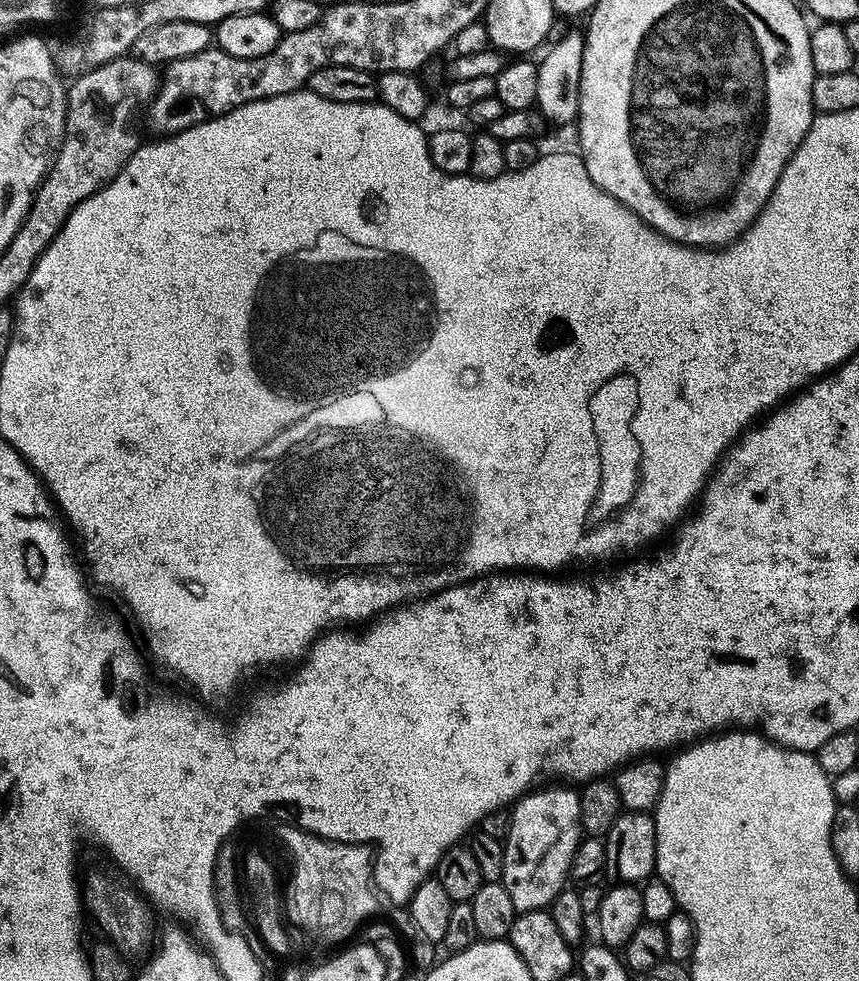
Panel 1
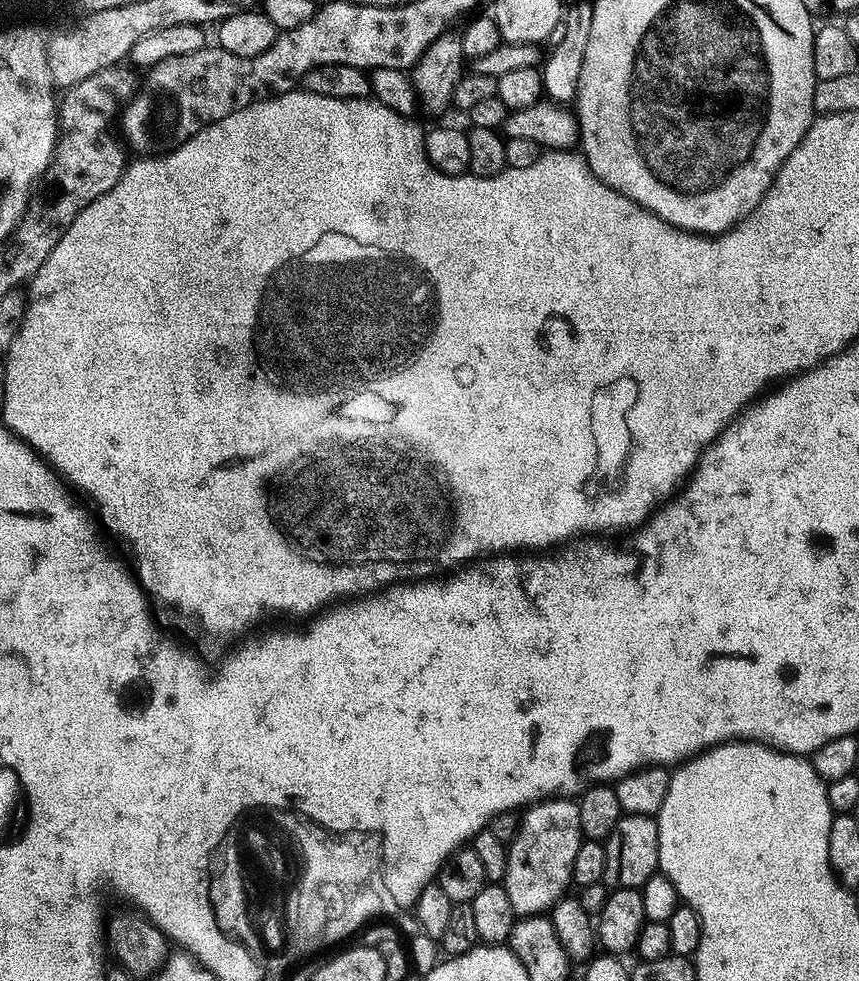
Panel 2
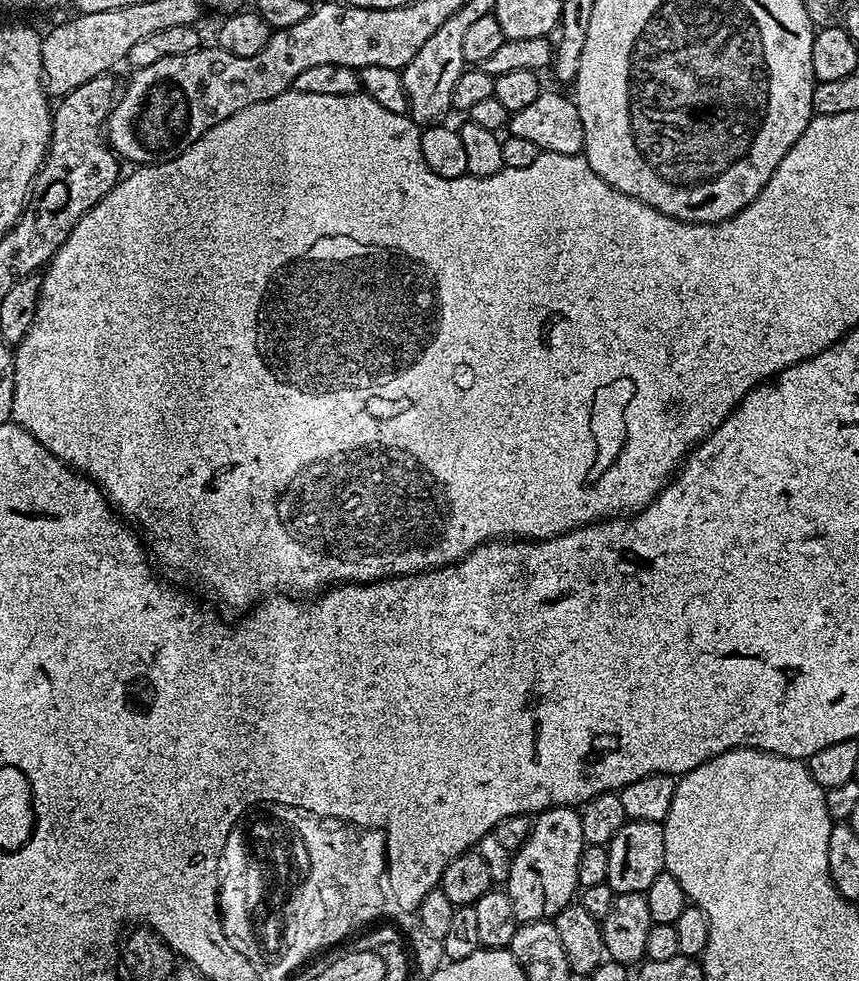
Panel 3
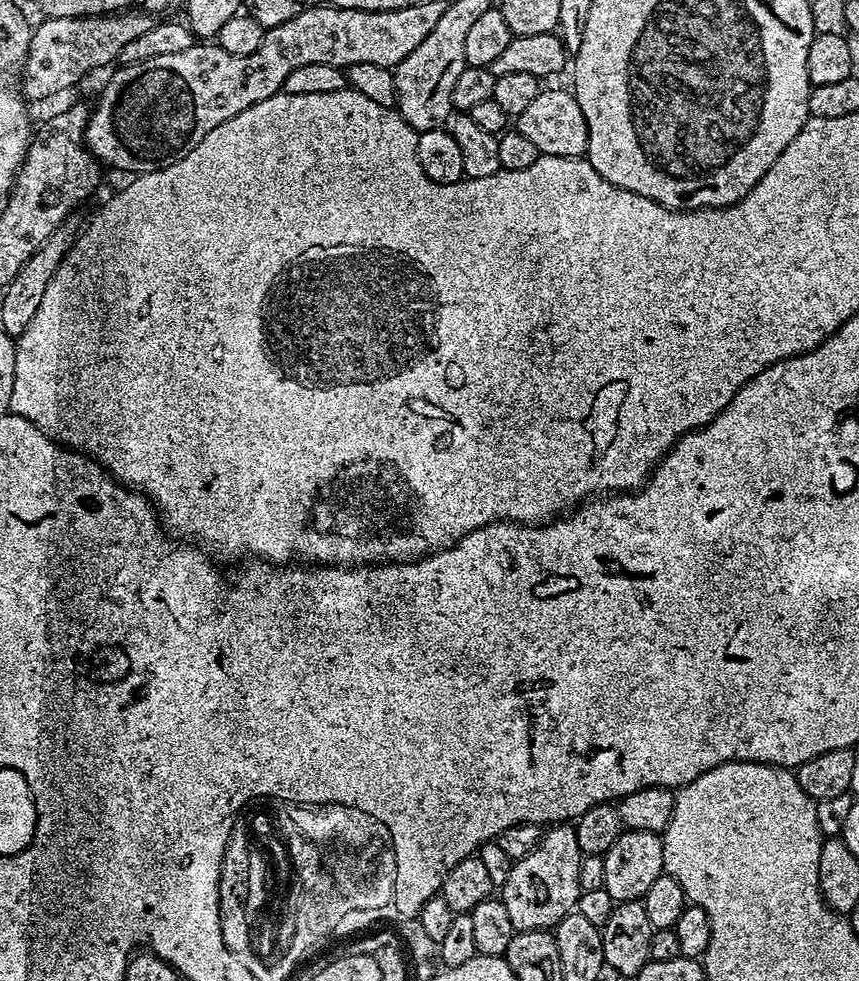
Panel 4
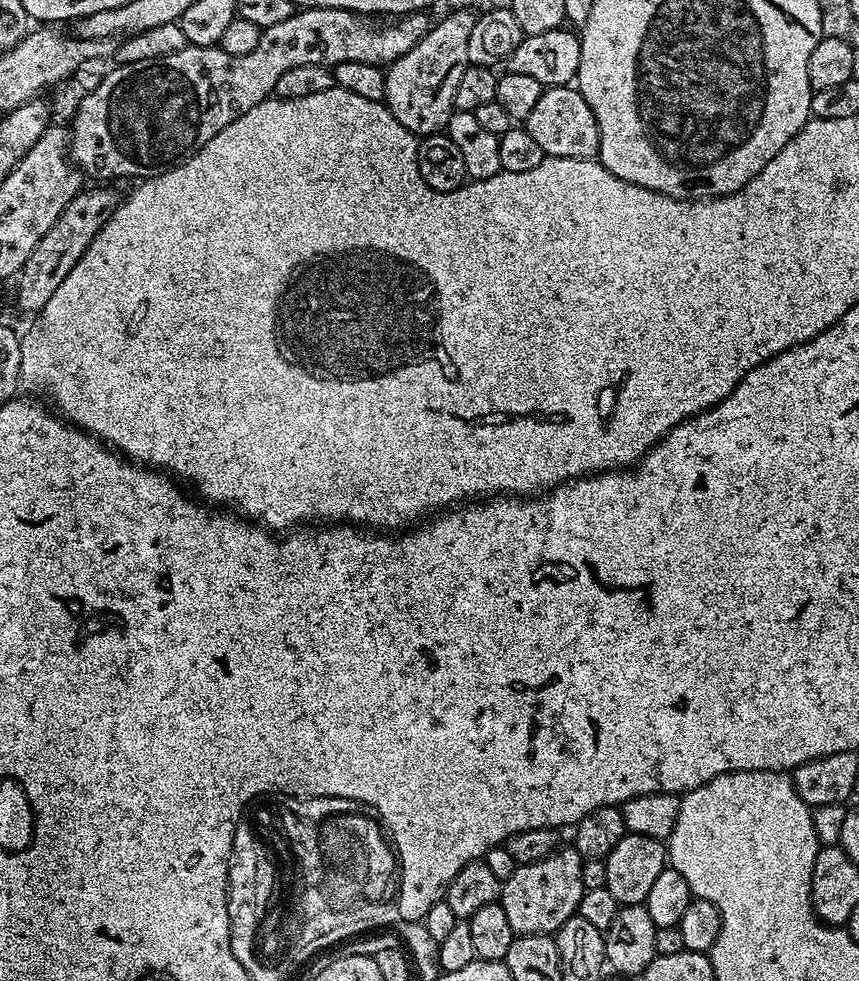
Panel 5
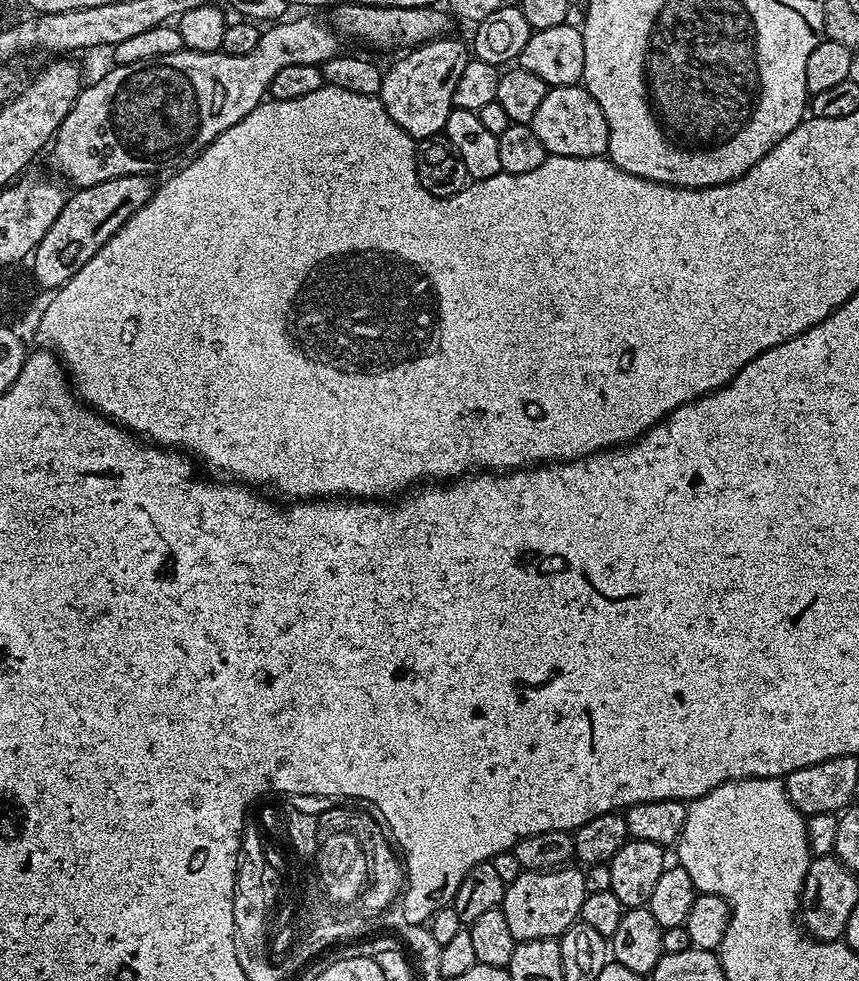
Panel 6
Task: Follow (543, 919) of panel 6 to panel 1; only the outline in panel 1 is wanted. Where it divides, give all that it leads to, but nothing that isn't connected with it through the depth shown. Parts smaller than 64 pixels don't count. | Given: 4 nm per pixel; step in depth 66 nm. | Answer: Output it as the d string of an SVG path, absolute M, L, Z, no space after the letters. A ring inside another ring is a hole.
M572 788L528 790L511 805L502 883L517 913L547 909L569 883L574 850L582 839L580 794Z

